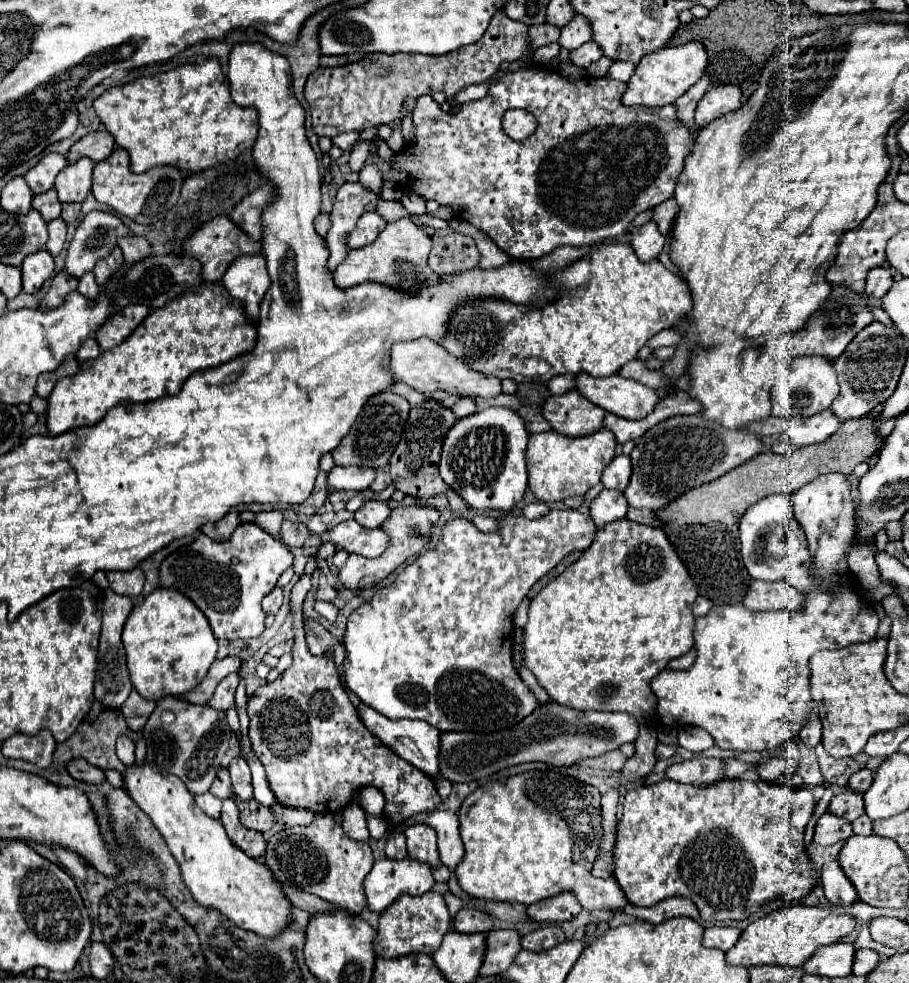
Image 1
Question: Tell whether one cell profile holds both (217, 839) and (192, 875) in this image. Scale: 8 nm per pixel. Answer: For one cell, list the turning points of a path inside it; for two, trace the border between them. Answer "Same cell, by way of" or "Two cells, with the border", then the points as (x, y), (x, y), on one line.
Same cell, by way of (202, 858)

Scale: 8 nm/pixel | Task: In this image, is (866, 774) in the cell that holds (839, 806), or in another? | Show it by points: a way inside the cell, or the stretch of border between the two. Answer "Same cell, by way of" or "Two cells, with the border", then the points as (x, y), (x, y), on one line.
Two cells, with the border (848, 785), (851, 788), (854, 788), (855, 790), (864, 793)

